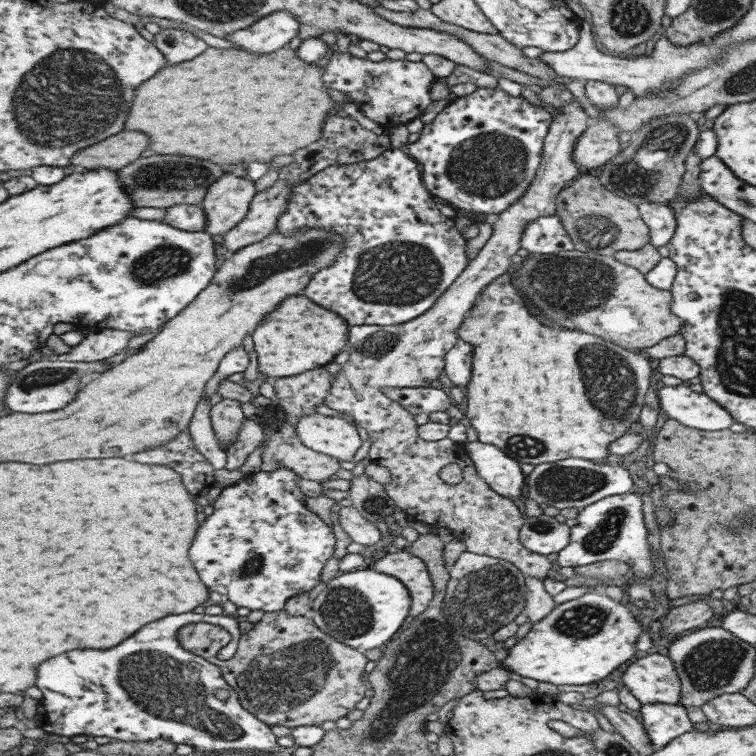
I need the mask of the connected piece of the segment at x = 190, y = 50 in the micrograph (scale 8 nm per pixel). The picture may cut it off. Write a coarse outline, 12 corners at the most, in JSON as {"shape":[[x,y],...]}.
{"shape":[[160,28],[155,44],[168,66],[193,60],[209,48],[182,29]]}

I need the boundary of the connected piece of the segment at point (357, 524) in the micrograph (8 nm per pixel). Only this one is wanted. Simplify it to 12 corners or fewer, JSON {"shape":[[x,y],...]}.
{"shape":[[352,505],[339,511],[351,540],[371,546],[381,532]]}

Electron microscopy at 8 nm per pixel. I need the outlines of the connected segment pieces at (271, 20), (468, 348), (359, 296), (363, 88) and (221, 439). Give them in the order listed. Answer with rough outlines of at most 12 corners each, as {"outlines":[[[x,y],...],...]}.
{"outlines":[[[289,11],[263,17],[227,40],[269,54],[299,35]],[[459,341],[446,356],[446,376],[469,386],[474,346]],[[405,148],[293,183],[277,232],[342,254],[307,298],[350,327],[434,308],[467,241]],[[333,52],[325,82],[370,120],[405,125],[431,106],[423,61]],[[241,400],[211,408],[218,446],[229,446],[246,420]]]}

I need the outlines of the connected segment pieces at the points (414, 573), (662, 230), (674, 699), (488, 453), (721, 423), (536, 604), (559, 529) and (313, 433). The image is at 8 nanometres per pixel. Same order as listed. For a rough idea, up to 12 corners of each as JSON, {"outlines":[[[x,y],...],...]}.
{"outlines":[[[407,549],[377,560],[376,571],[402,579],[419,617],[435,598],[427,563]],[[655,202],[636,206],[649,230],[649,244],[665,246],[676,221],[668,206]],[[643,654],[621,683],[641,705],[680,705],[667,655]],[[466,443],[478,474],[501,496],[526,499],[521,464],[503,449]],[[684,385],[655,390],[669,419],[692,429],[725,430],[733,417]],[[527,576],[526,615],[534,624],[555,610],[544,580]],[[529,517],[521,541],[537,554],[569,544],[570,522]],[[316,412],[299,420],[305,446],[353,461],[363,444],[351,422]]]}

